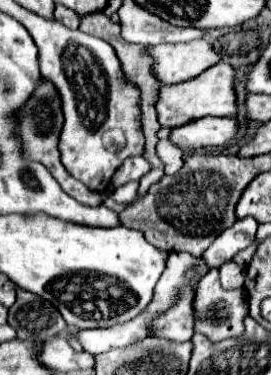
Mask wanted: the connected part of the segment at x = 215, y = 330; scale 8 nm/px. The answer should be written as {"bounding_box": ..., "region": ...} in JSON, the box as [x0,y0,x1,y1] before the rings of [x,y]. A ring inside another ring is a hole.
{"bounding_box":[193,269,247,341],"region":[[[213,269],[203,281],[197,285],[195,299],[193,299],[193,315],[195,315],[195,333],[209,337],[209,341],[223,341],[229,337],[239,337],[243,333],[243,319],[247,313],[247,293],[245,289],[227,291],[219,283],[219,273]]]}

